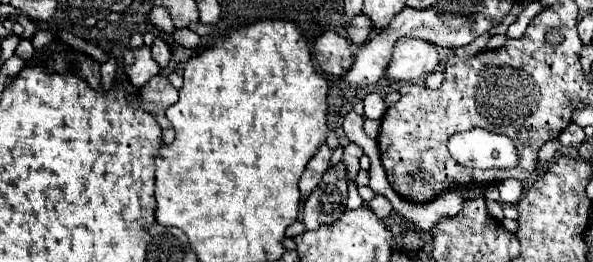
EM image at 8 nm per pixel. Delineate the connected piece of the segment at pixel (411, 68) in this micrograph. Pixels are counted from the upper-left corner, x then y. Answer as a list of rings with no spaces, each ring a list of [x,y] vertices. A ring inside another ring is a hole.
[[[401,38],[393,46],[391,62],[387,64],[385,78],[391,82],[415,82],[425,74],[431,74],[439,66],[437,46],[415,40],[415,38]]]

